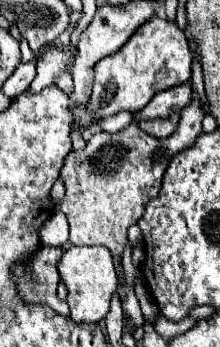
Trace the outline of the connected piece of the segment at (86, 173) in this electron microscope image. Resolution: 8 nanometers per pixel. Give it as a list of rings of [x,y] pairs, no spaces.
[[[193,97],[180,111],[177,131],[165,139],[155,139],[141,131],[137,123],[131,123],[117,133],[95,133],[85,149],[71,151],[61,169],[65,183],[63,215],[69,221],[69,241],[73,245],[103,245],[113,253],[117,265],[127,243],[127,227],[137,223],[147,201],[157,197],[169,159],[191,147],[197,135],[201,135],[203,117],[203,105],[199,97]]]

